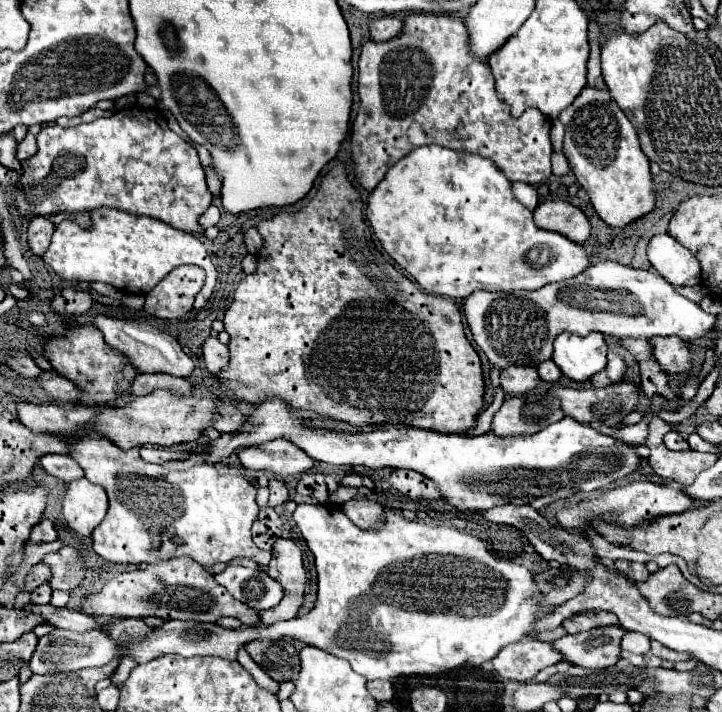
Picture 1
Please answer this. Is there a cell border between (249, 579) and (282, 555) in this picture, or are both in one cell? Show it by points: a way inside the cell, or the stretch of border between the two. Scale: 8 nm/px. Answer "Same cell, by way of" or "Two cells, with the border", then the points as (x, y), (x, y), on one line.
Two cells, with the border (258, 611), (274, 608), (283, 600), (285, 595), (284, 586), (280, 585), (280, 582), (276, 581), (273, 577), (270, 577), (266, 573), (265, 568)

